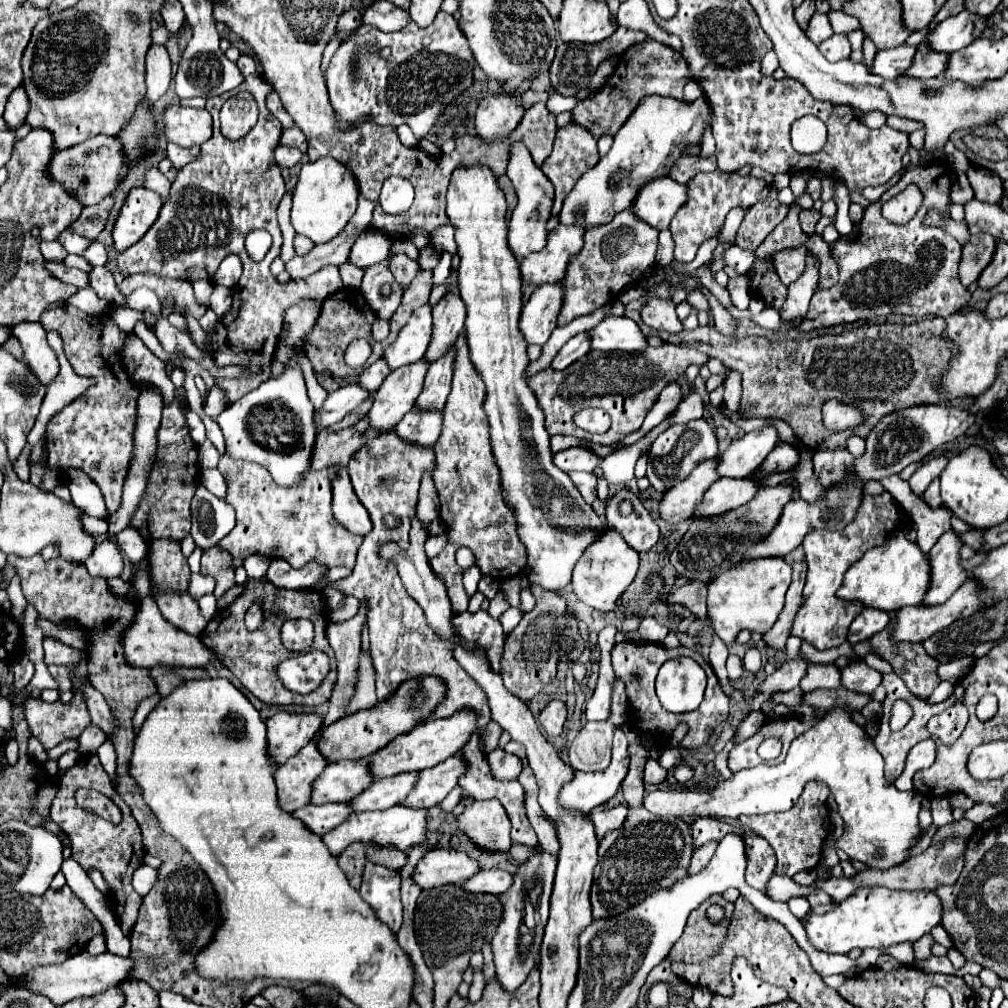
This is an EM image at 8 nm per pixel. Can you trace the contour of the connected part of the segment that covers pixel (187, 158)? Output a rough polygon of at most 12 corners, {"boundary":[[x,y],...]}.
{"boundary":[[167,142],[165,156],[173,168],[183,168],[185,164],[197,160],[201,148],[191,150]]}

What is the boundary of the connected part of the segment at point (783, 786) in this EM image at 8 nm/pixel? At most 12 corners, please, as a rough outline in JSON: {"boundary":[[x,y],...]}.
{"boundary":[[837,708],[711,790],[655,790],[651,814],[737,818],[789,810],[825,780],[871,870],[909,860],[921,794],[899,792],[851,714]]}

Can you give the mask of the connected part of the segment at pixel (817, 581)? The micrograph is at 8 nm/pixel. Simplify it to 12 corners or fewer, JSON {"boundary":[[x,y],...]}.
{"boundary":[[889,492],[865,496],[851,526],[803,540],[807,584],[791,636],[845,642],[859,602],[843,574],[907,516]]}

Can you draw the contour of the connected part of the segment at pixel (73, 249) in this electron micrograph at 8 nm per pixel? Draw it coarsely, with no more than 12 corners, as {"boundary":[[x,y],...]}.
{"boundary":[[71,230],[57,240],[69,254],[83,254],[91,240]]}

